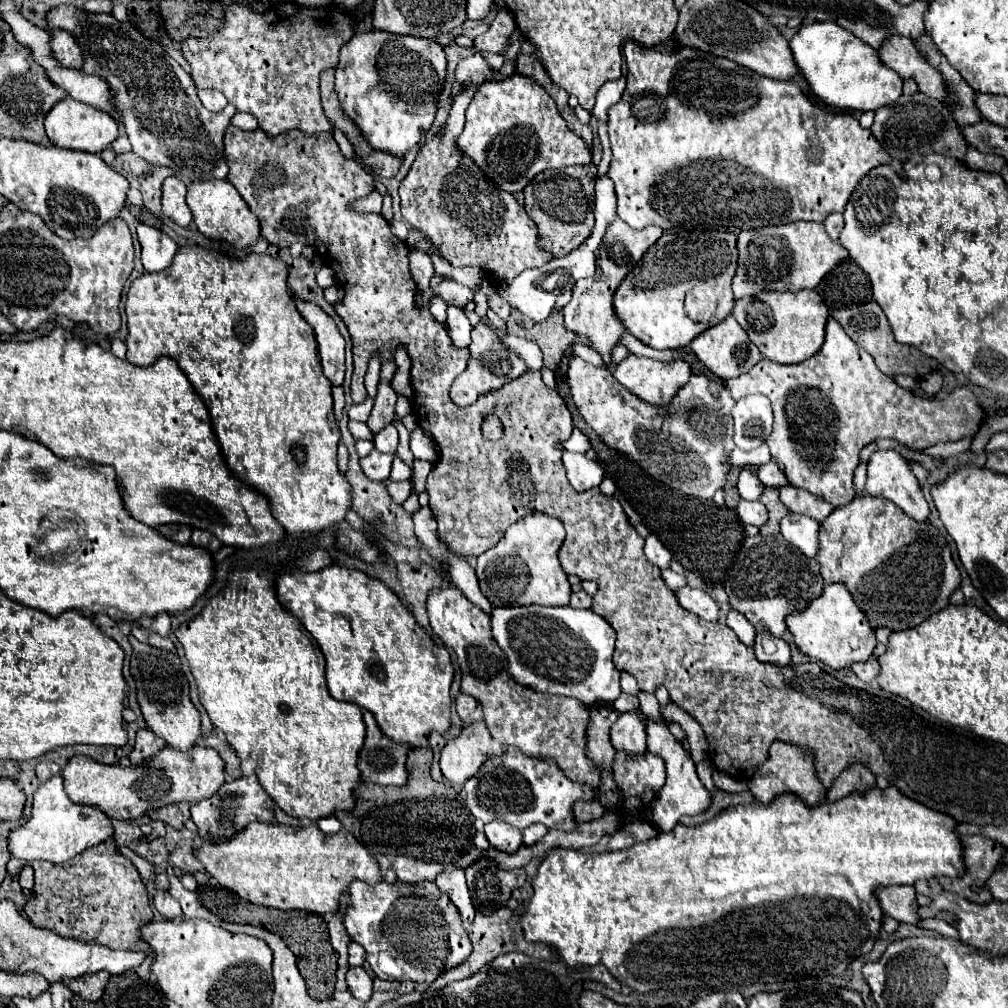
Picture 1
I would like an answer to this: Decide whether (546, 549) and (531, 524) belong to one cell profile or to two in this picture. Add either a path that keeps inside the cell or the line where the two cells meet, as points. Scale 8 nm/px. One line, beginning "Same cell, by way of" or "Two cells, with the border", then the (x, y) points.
Same cell, by way of (533, 539)

